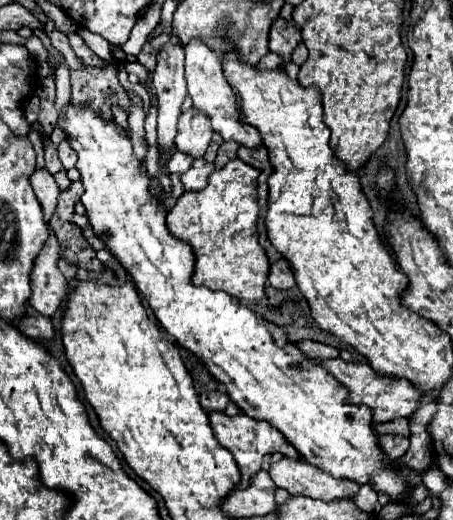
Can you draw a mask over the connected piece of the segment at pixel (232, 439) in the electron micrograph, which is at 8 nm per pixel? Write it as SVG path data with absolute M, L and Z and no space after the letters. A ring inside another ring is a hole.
M210 412L210 424L214 430L216 440L232 452L238 468L240 468L240 482L236 484L236 488L246 486L246 482L250 482L252 474L256 474L260 470L260 460L264 454L272 454L272 452L282 452L284 456L300 456L296 452L294 446L290 446L290 442L286 442L286 438L274 430L272 424L268 424L266 420L256 420L256 418L248 418L246 414L238 414L238 416L228 416L224 412Z

